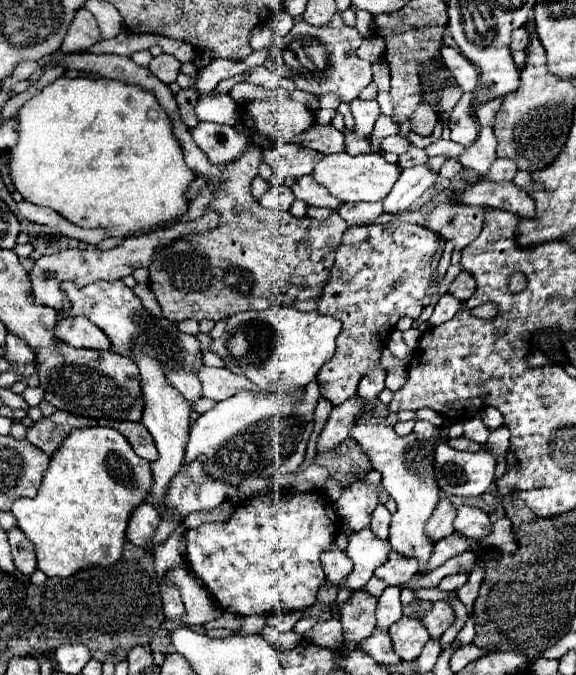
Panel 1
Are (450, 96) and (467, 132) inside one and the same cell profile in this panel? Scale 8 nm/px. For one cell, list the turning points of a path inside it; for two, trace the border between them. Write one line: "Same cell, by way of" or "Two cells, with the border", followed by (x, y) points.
Two cells, with the border (447, 124), (449, 122), (449, 117), (452, 113), (452, 110), (455, 108), (457, 101), (459, 101), (459, 99), (463, 96), (464, 92)

